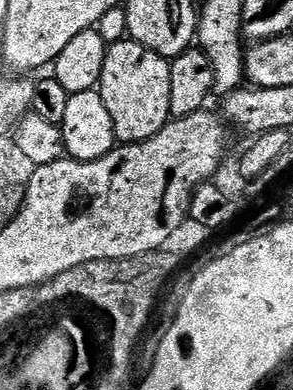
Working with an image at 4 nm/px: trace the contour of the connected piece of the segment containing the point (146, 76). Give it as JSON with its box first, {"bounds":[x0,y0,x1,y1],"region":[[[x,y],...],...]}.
{"bounds":[97,40,172,143],"region":[[[124,40],[108,45],[105,68],[101,68],[97,89],[101,100],[105,100],[109,117],[113,119],[116,143],[144,142],[157,136],[157,132],[164,130],[168,122],[172,121],[169,108],[170,71],[168,59],[139,42]]]}

